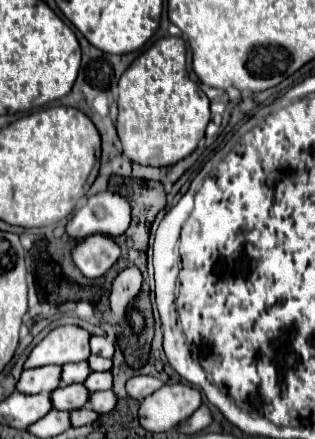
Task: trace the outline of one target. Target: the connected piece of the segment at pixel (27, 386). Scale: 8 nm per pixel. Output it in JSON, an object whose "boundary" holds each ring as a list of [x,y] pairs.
{"boundary":[[[40,366],[32,370],[24,370],[16,390],[22,394],[50,394],[60,386],[60,366]]]}

